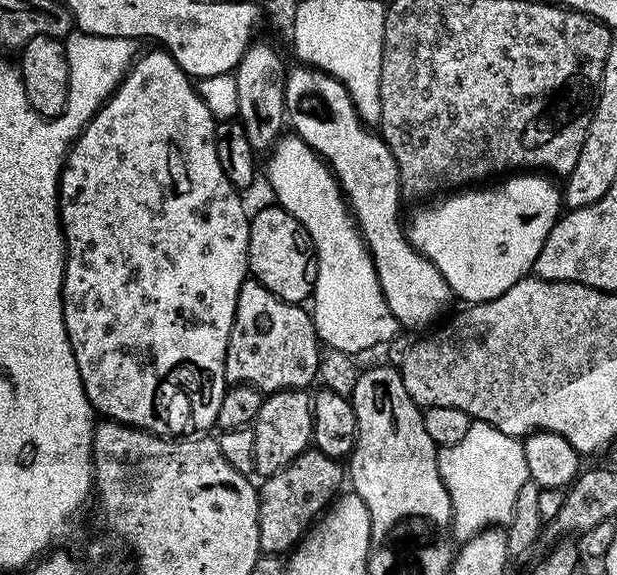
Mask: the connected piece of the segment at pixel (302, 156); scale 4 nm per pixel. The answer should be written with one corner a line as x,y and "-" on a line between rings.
285,134
274,142
268,156
269,164
266,167
264,164
263,175
269,178
269,187
277,198
274,200
300,221
307,229
309,238
313,240
315,278
312,280
311,314
317,338
328,348
341,350
350,357
357,357
360,351
369,351
380,343
381,346
388,345
399,334
399,324
391,309
387,309
387,301
383,297
383,289
375,273
373,258
369,256
361,233
357,230
357,224
353,222
349,204
341,193
341,186
320,155
316,155
298,135

